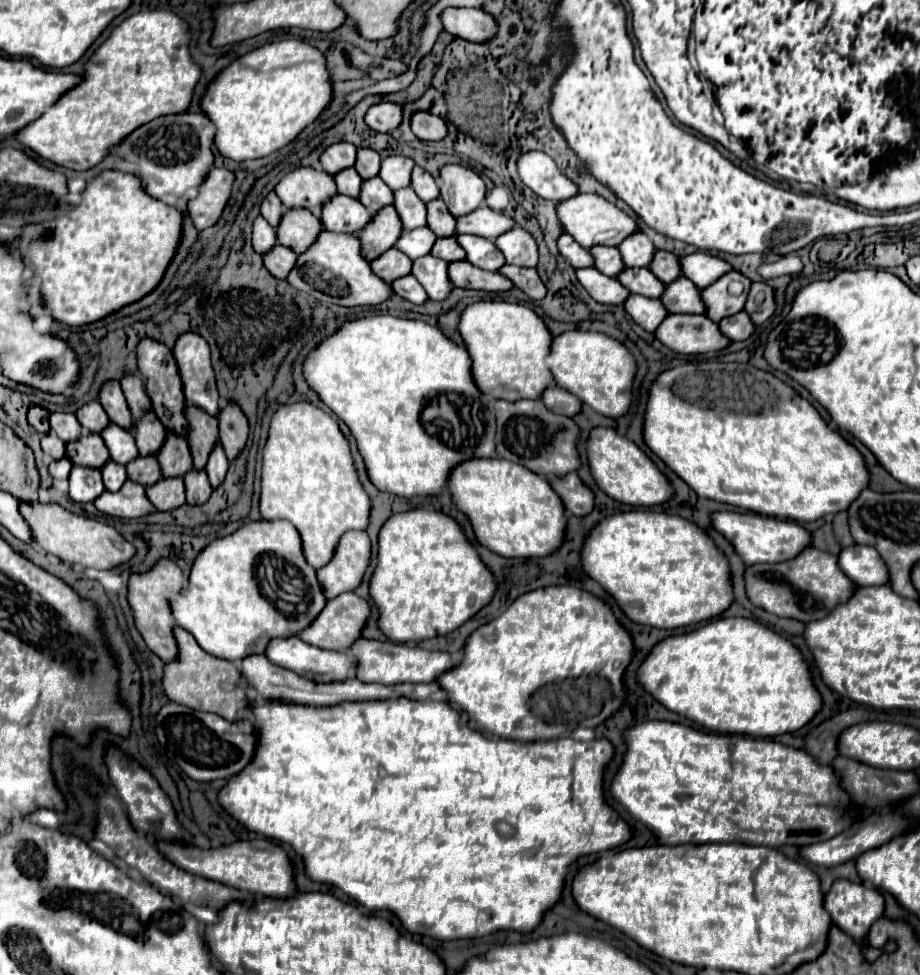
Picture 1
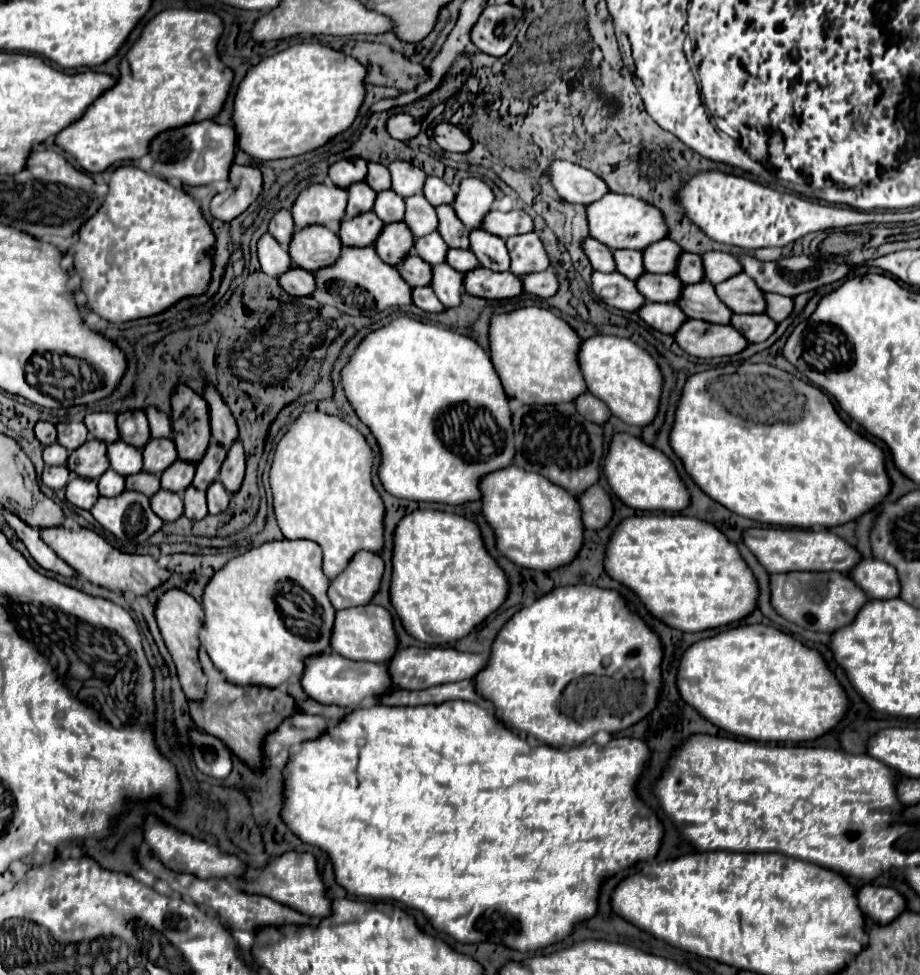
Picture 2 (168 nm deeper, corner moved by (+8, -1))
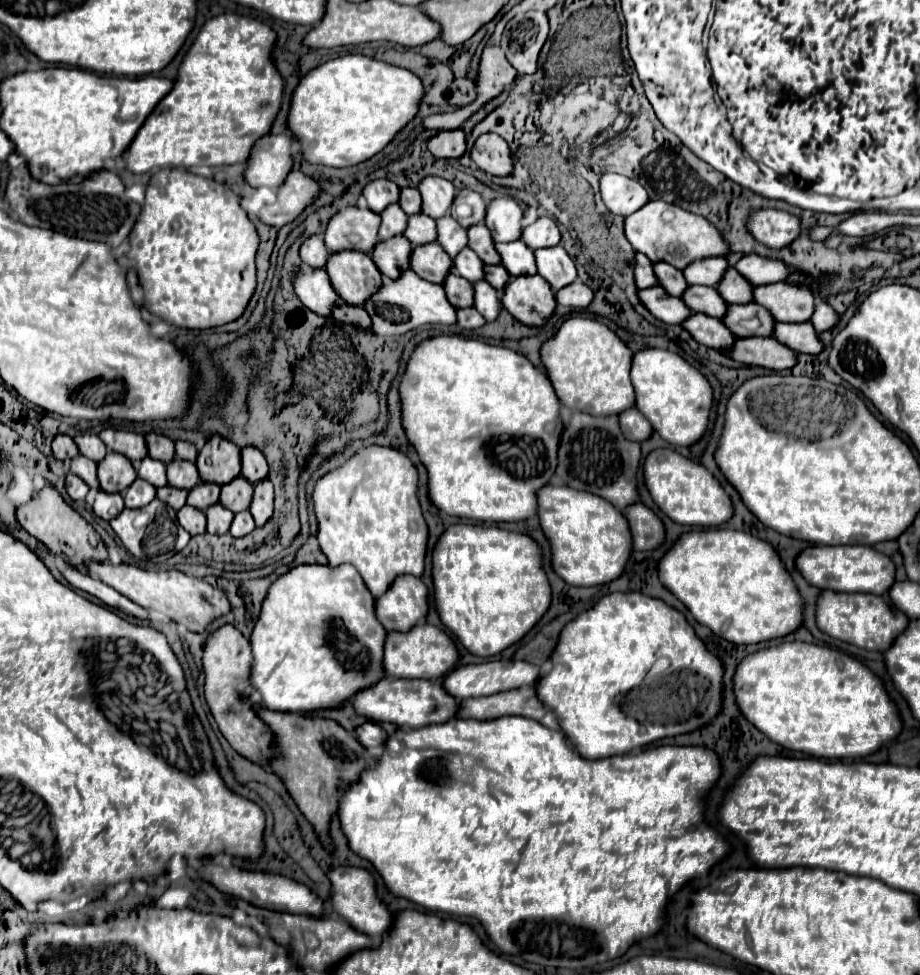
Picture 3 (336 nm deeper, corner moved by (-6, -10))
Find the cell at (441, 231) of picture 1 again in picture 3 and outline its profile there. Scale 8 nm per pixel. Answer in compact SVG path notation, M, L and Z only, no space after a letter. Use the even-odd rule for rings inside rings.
M476 224L468 230L468 246L486 262L486 264L500 264L500 256L494 248L494 240L486 224Z

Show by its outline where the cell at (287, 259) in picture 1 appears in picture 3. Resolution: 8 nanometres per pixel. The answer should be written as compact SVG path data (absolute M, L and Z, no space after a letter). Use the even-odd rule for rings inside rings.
M340 304L334 308L334 320L342 322L342 324L352 324L356 328L362 328L366 332L372 332L370 328L370 316L366 310L358 308L358 306L350 306L350 304Z

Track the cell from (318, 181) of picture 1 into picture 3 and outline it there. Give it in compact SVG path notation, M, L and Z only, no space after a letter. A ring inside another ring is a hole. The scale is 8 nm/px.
M344 208L338 212L326 232L324 242L330 252L340 250L358 250L370 254L374 244L378 244L378 224L382 222L380 214L362 208Z

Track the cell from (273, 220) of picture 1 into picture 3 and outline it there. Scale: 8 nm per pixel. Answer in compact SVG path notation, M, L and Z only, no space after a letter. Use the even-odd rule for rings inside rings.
M318 234L318 236L310 236L308 240L304 240L300 248L300 256L312 268L326 268L326 260L330 258L330 252L326 250L322 236Z

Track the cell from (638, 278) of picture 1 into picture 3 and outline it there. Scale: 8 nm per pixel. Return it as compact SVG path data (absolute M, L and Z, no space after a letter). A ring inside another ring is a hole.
M690 286L684 292L682 300L690 308L694 308L694 312L704 312L714 318L722 318L728 308L728 302L722 300L722 296L718 296L716 288L712 288L712 286Z

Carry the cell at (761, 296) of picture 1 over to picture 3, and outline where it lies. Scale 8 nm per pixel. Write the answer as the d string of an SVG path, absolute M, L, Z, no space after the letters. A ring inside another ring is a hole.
M818 298L816 300L816 310L814 310L812 318L810 318L810 322L814 324L814 328L818 332L830 330L830 328L834 328L838 324L838 320L840 320L840 316L836 314L836 310L832 306L828 306L822 298Z

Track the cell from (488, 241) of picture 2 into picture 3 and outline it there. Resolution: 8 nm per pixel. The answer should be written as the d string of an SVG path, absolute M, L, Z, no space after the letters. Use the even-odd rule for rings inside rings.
M508 242L508 244L496 244L500 256L502 256L502 266L512 274L512 276L524 276L524 274L536 274L536 264L534 264L534 252L522 242Z

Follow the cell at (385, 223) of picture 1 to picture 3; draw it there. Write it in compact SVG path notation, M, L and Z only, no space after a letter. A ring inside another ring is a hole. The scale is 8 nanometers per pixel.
M438 242L414 246L414 250L412 250L410 268L428 282L444 284L452 266L454 266L452 258L444 252L444 248Z

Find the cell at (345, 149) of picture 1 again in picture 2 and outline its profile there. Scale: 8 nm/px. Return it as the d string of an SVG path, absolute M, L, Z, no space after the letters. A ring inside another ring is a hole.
M354 157L354 161L342 159L328 169L328 177L334 181L334 185L346 189L350 183L362 181L366 177L366 161L362 157Z

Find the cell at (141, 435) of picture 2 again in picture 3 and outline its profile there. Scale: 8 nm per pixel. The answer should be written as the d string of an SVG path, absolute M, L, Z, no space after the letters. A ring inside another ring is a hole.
M160 436L156 440L156 444L152 444L148 448L148 456L154 458L154 460L160 460L164 464L172 462L174 460L174 442L170 438L166 438L166 436Z

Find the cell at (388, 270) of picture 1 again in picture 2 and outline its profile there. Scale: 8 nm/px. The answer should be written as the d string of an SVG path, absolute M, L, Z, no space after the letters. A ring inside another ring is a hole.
M414 253L408 255L408 259L404 259L404 263L398 263L396 271L400 271L400 275L404 275L404 281L412 287L430 285L430 265L424 263Z

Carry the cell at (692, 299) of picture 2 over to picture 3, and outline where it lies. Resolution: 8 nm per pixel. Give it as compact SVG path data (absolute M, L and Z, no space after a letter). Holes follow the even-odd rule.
M730 304L726 318L722 320L738 338L750 338L750 336L772 336L774 334L774 316L766 312L760 304L744 304L736 306Z

